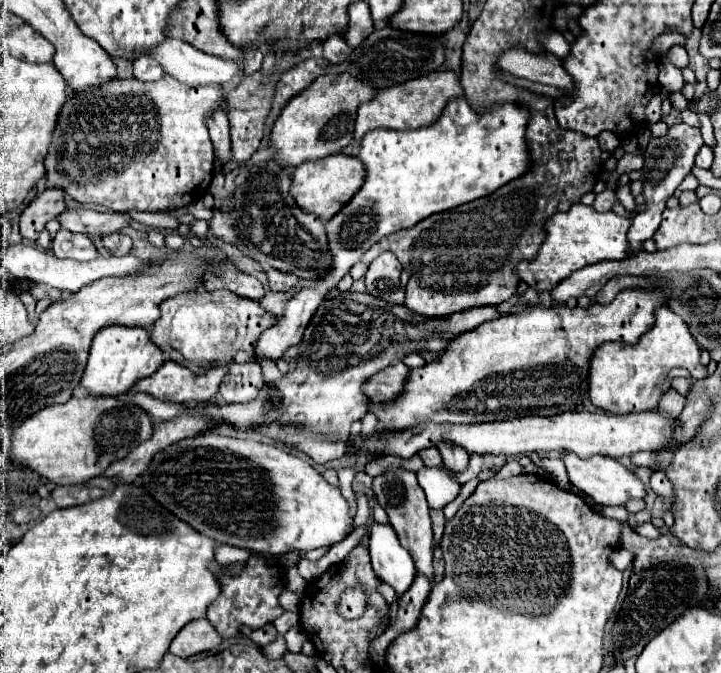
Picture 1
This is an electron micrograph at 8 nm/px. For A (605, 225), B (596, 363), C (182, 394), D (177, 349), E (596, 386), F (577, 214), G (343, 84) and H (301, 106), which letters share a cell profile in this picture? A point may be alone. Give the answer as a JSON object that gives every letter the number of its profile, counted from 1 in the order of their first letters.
{"A":1,"B":2,"C":3,"D":4,"E":2,"F":1,"G":5,"H":5}

